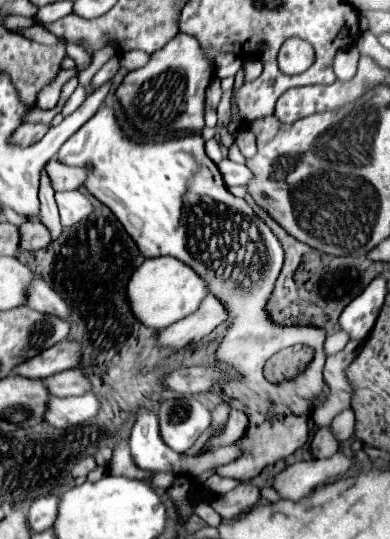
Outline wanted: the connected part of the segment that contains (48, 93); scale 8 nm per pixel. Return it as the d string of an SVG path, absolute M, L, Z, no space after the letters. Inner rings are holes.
M75 68L68 70L60 69L59 74L57 74L47 86L43 86L43 90L39 92L39 96L37 96L37 106L43 108L43 110L47 110L47 108L55 108L63 84L65 84L71 76L75 76L75 74L77 74Z

